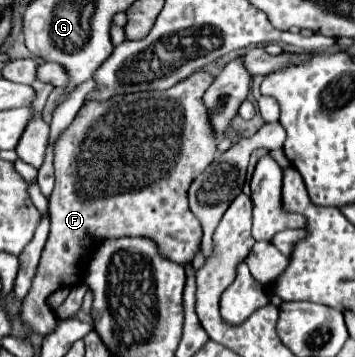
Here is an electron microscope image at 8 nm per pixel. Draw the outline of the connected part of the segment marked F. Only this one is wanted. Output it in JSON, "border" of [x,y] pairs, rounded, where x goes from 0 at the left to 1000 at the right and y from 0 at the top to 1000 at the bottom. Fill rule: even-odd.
{"border":[[[563,193],[468,255],[389,255],[321,266],[304,283],[242,283],[197,356],[152,395],[158,524],[152,552],[141,546],[141,658],[130,697],[118,703],[107,776],[96,776],[96,798],[73,826],[73,843],[62,843],[62,894],[90,933],[135,938],[158,922],[163,894],[135,854],[135,832],[163,810],[197,810],[237,793],[248,714],[270,703],[282,675],[411,664],[439,675],[445,709],[462,725],[513,748],[541,737],[546,714],[563,703],[569,636],[530,580],[530,529],[603,451],[614,401],[614,384],[603,384],[603,367],[580,339],[580,300],[569,294],[569,266],[597,227],[603,216],[580,193]]]}

